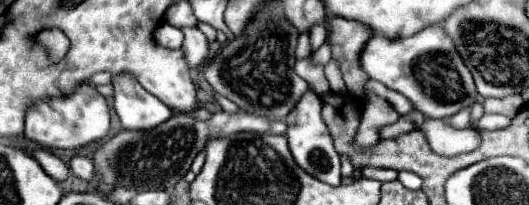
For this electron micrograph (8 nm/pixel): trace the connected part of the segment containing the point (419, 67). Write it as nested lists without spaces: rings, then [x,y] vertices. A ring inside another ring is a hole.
[[[440,24],[426,26],[410,38],[384,38],[374,34],[370,42],[362,50],[362,68],[368,72],[372,80],[386,84],[388,88],[404,94],[418,111],[412,111],[408,116],[401,116],[392,126],[384,126],[380,130],[380,138],[398,136],[402,132],[410,132],[419,128],[426,118],[448,118],[462,108],[474,104],[476,86],[470,70],[464,66],[460,54],[454,48],[452,38],[444,32]],[[420,113],[424,114],[424,116]]]

